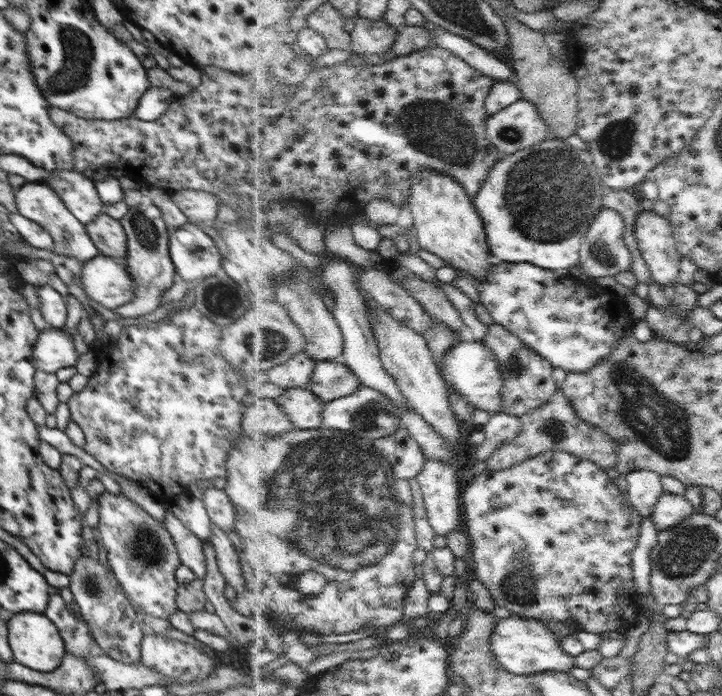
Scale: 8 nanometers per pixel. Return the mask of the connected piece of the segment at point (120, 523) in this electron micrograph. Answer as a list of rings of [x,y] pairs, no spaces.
[[[104,492],[98,496],[99,523],[102,545],[106,548],[108,564],[114,577],[129,600],[143,614],[169,620],[177,611],[176,569],[181,565],[180,556],[166,526],[124,495]]]

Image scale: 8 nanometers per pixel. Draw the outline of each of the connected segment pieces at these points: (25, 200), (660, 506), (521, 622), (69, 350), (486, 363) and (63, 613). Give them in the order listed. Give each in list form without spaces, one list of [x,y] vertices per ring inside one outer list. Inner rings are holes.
[[[26,182],[17,189],[14,199],[16,199],[18,213],[40,224],[44,230],[50,233],[55,243],[54,252],[61,254],[61,256],[76,258],[83,263],[97,256],[97,249],[94,247],[90,235],[86,232],[85,225],[68,210],[52,186],[40,182]]]
[[[665,492],[656,505],[652,517],[658,525],[658,530],[664,531],[679,525],[694,513],[696,513],[696,507],[687,495]]]
[[[513,615],[497,619],[492,636],[493,651],[503,666],[516,675],[536,674],[548,670],[569,672],[577,666],[577,658],[563,648],[562,637],[552,630],[551,624],[538,619]]]
[[[62,329],[42,330],[34,344],[34,365],[36,369],[55,373],[60,368],[75,366],[80,353],[70,335]]]
[[[475,339],[462,340],[458,346],[446,353],[446,365],[442,373],[450,388],[456,393],[467,397],[474,406],[494,414],[504,410],[503,390],[506,385],[504,374],[500,370],[500,362],[496,354],[488,348],[485,341]]]
[[[55,592],[50,598],[43,616],[46,616],[59,631],[66,653],[73,656],[90,657],[90,648],[96,640],[83,620],[74,618],[61,596]]]

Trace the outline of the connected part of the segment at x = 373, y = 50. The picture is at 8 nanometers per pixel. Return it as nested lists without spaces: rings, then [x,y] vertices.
[[[360,16],[352,31],[355,53],[386,54],[396,46],[403,28],[394,28],[388,20]]]

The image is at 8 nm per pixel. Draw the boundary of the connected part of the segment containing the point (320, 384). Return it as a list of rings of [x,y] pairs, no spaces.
[[[343,360],[317,361],[315,378],[311,388],[320,396],[324,403],[350,397],[358,393],[362,386],[362,379]]]

